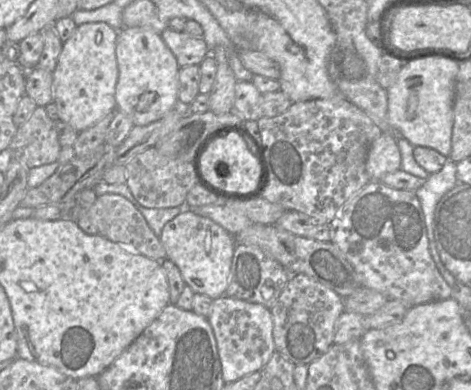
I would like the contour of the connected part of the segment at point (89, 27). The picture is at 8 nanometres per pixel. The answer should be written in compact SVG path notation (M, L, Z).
M104 22L84 23L63 42L53 78L53 105L60 121L81 132L117 109L115 89L118 65L115 53L118 30Z

